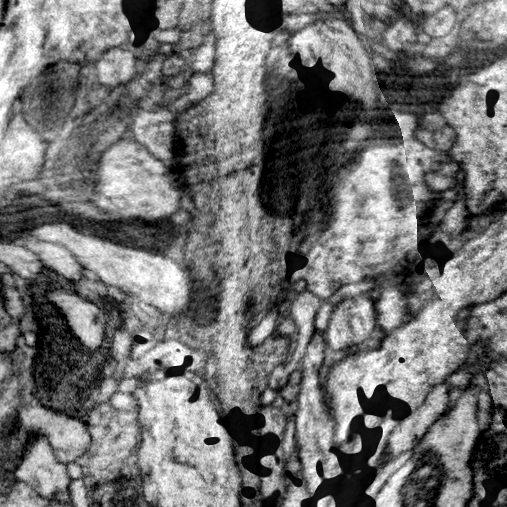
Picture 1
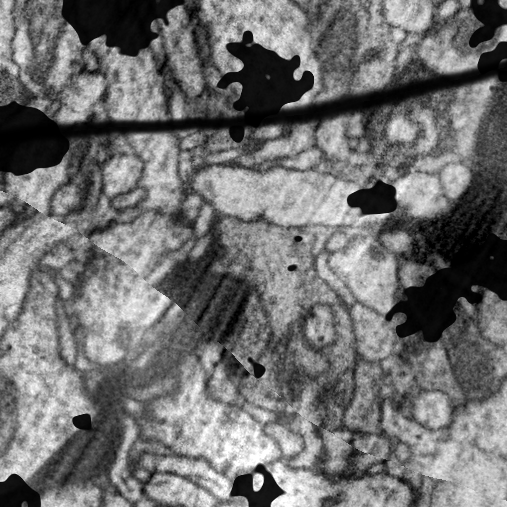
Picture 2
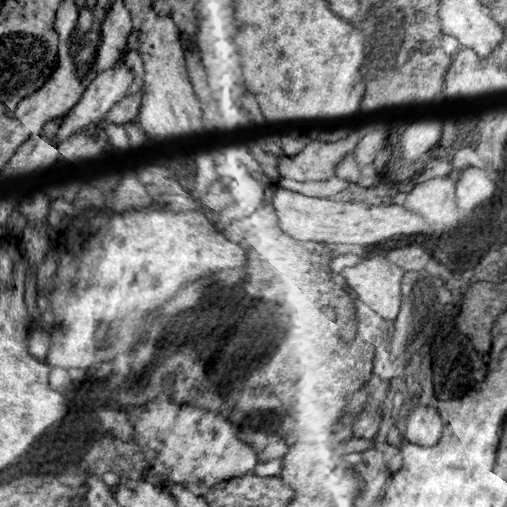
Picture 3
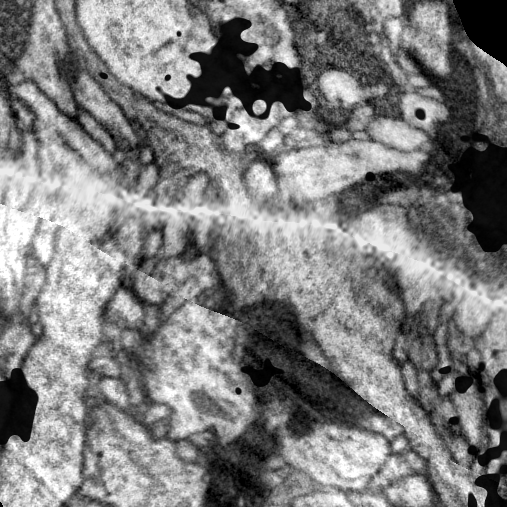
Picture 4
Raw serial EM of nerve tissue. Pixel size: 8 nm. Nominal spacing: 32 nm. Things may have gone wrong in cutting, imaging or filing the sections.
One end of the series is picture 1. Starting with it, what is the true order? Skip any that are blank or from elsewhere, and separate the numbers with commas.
1, 4, 3, 2

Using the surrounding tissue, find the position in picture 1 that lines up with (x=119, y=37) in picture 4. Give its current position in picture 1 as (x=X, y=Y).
(x=216, y=505)

